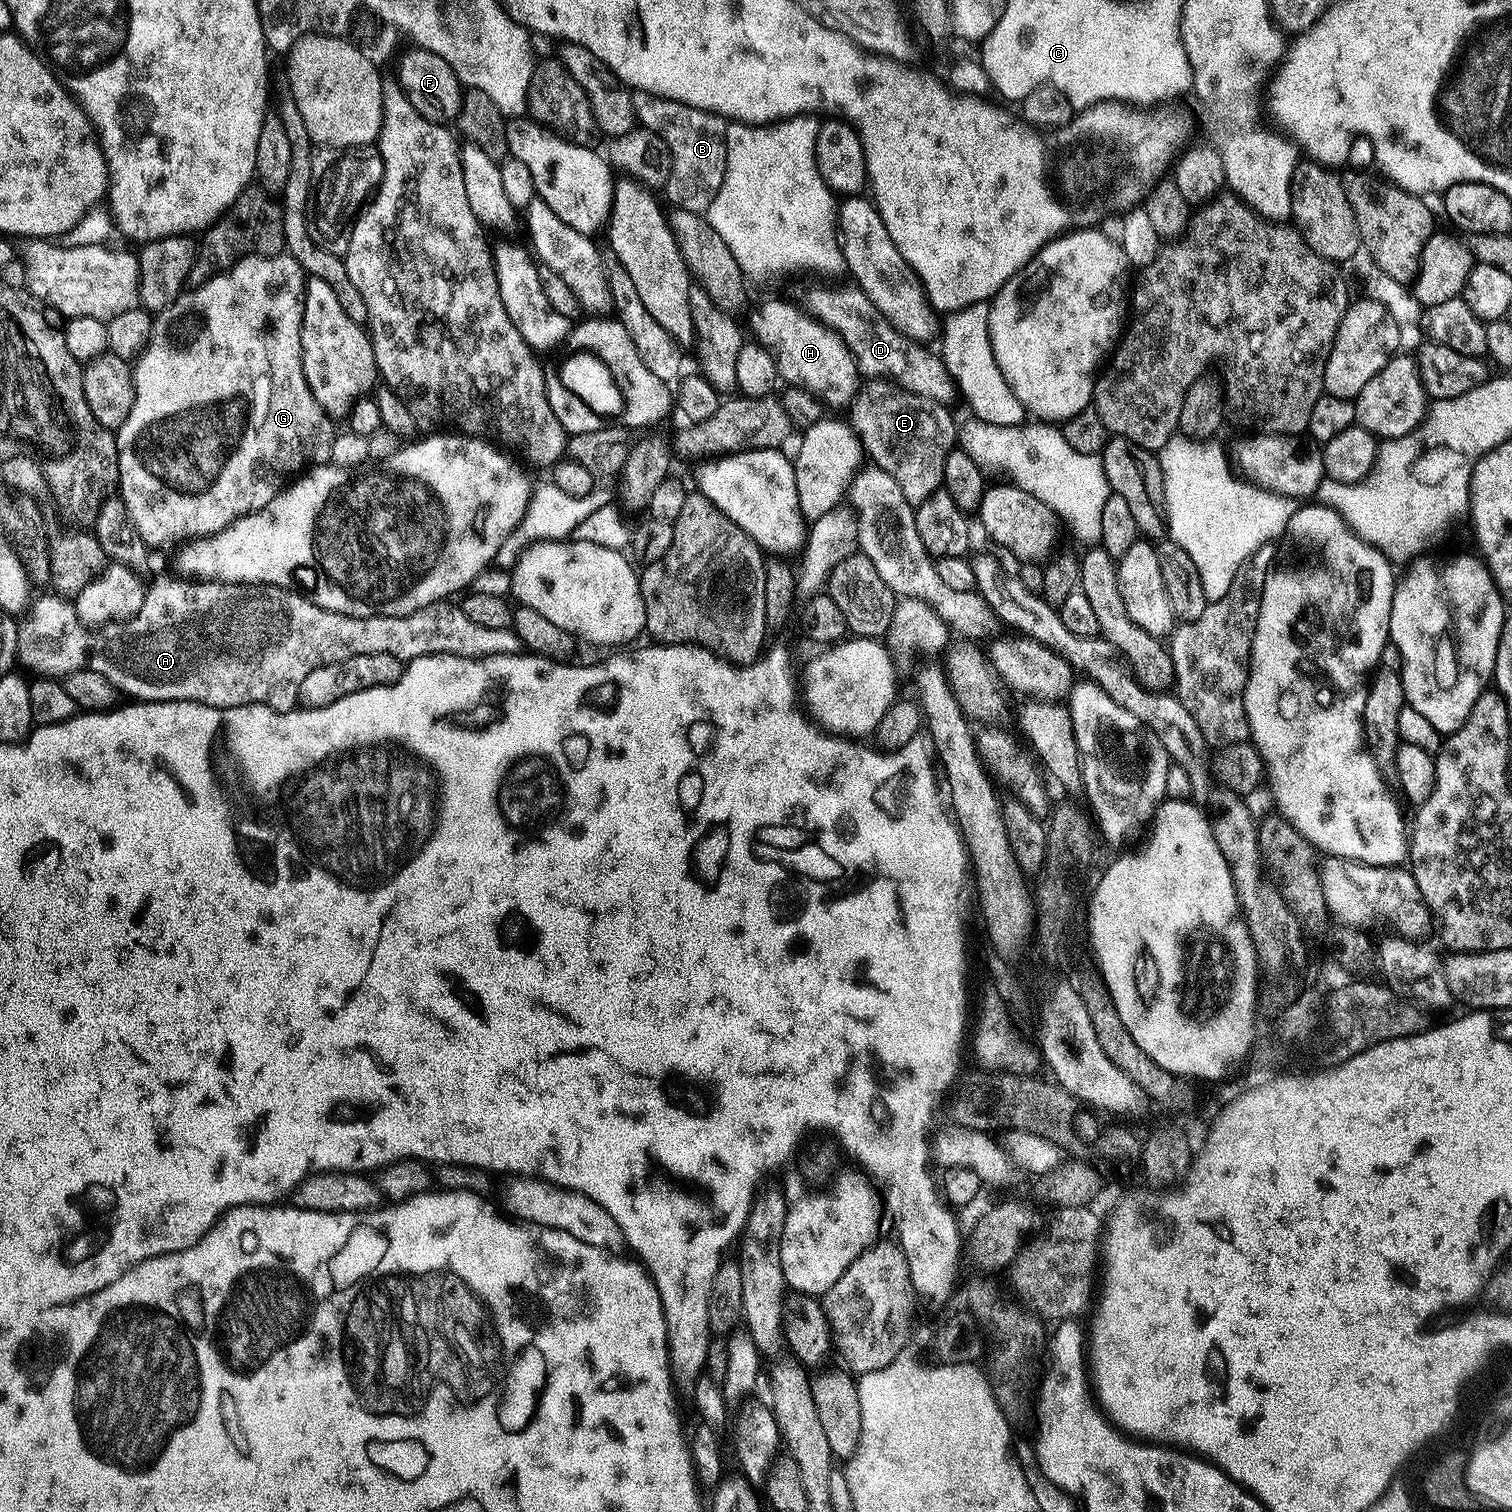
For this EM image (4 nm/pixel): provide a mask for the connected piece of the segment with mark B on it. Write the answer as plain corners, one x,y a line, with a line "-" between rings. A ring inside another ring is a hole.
633,91
632,101
637,121
658,134
672,155
672,169
666,185
669,205
672,208
707,210
710,202
714,202
726,174
728,124
724,117
649,92

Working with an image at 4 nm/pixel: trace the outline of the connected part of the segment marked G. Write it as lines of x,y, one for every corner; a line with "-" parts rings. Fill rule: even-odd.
244,256
231,268
209,276
202,286
181,292
174,303
155,313
148,340
131,365
134,406
130,406
126,422
122,422
122,426
114,432
116,465
120,475
118,496
125,504
133,530
149,549
155,550
164,548
167,544
179,545
181,542
191,542
197,538
212,537
224,528
230,527
238,518
249,516
251,512
266,507
293,479
294,474
303,473
309,466
327,464
331,461
338,428
337,425
332,425
335,424
333,417
329,416
314,398
302,366
300,331
305,283
306,273
301,270
293,256

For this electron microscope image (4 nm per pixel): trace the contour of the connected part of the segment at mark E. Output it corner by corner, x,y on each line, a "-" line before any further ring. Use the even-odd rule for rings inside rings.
872,378
863,383
848,408
852,410
850,427
863,445
863,451
869,457
872,455
873,465
898,482
912,505
926,502
926,498
937,492
944,483
946,450
953,447
958,433
948,410
941,411
944,413
936,417
937,409
931,400
883,378

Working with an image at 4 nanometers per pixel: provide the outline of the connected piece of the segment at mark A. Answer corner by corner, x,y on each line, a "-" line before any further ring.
180,574
175,575
160,576
153,584
149,583
144,594
142,610
135,612
131,618
101,624
98,630
81,620
80,615
76,613
75,603
71,599
59,594
51,594
52,596
37,595
31,605
31,612
24,618
26,620
21,619
18,624
16,655
19,663
21,665
24,663
30,671
36,672
32,674
40,678
65,678
74,671
88,668
90,671
97,671
98,674
102,674
113,689
119,690
121,688
128,695
125,697
135,698
137,701
189,700
215,708
267,704
276,712
290,712
297,707
302,681
310,675
310,670
318,670
318,666
342,662
354,654
394,654
394,658
405,662
419,656
437,656
438,654
454,654
455,656
465,656
478,660
481,656
515,656
522,648
519,638
511,628
490,630
487,626
478,626
478,622
470,622
470,618
466,618
466,614
461,610
459,603
456,602
431,604
409,616
347,616
318,606
313,600
309,600
307,595
292,588
279,588
273,584
228,584
223,580
201,580
185,578

